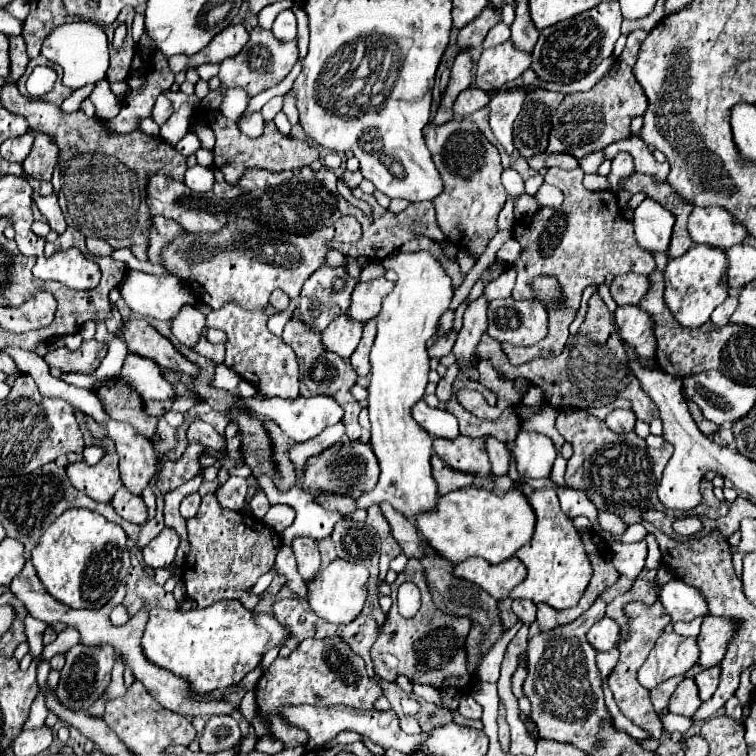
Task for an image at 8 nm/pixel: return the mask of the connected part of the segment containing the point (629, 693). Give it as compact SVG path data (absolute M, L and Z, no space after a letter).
M657 600L653 606L645 606L641 602L631 602L625 606L625 612L627 616L631 618L631 636L627 640L619 640L619 652L621 652L621 658L615 666L615 670L611 672L609 676L609 688L615 696L615 702L617 706L621 708L621 712L635 724L639 726L641 730L645 730L647 734L651 734L651 738L659 740L661 734L663 734L663 726L661 726L661 720L659 716L655 714L653 710L653 704L649 700L649 690L643 688L639 682L637 682L637 672L641 668L641 664L647 660L651 648L655 646L657 638L663 634L663 628L671 622L669 614L663 610L663 604Z

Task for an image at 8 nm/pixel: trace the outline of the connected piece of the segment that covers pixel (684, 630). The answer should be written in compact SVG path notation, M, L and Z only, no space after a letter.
M699 616L691 622L673 622L673 628L677 634L683 634L683 636L699 636L701 622L703 622L703 616Z

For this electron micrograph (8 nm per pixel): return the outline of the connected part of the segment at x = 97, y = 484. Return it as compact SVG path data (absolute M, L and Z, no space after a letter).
M107 452L95 466L75 462L67 466L67 476L77 490L87 492L87 496L97 502L111 502L115 492L123 486L117 460L119 458L115 452Z

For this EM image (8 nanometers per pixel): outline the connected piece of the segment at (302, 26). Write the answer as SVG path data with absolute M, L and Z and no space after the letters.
M294 4L292 10L297 20L297 42L299 56L301 56L301 58L305 58L308 53L309 45L308 17L300 4Z

